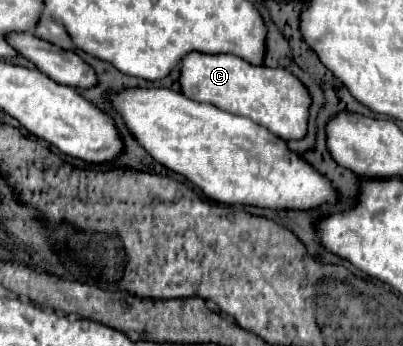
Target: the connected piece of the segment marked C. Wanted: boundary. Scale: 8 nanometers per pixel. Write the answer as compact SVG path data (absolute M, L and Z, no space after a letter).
M192 52L182 60L180 84L184 96L196 102L218 106L230 114L252 118L284 140L302 140L308 132L308 112L312 98L308 88L288 70L254 66L234 54L210 56Z

